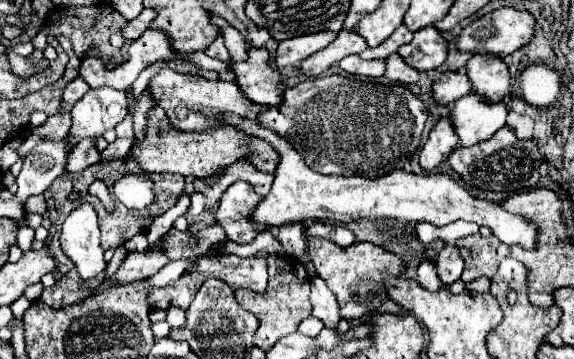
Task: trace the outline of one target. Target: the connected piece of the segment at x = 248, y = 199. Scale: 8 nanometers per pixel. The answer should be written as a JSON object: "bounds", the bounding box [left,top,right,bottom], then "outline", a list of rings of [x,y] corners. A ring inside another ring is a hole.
{"bounds":[213,181,263,243],"outline":[[[245,181],[233,183],[221,197],[219,209],[213,215],[215,223],[223,227],[229,241],[251,243],[263,229],[249,219],[251,211],[259,203],[259,195]]]}

